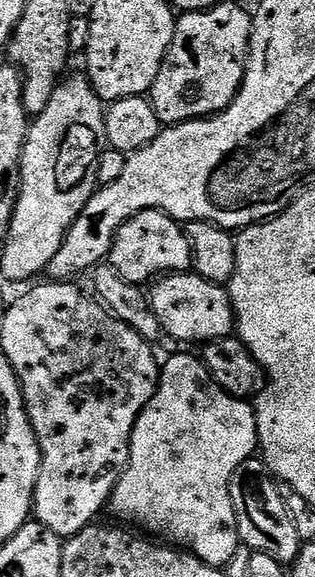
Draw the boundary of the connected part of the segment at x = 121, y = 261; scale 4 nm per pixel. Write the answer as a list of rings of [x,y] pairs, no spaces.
[[[139,211],[115,234],[109,265],[125,282],[136,285],[150,284],[164,275],[190,272],[193,264],[187,232],[178,219],[170,219],[164,211]]]

